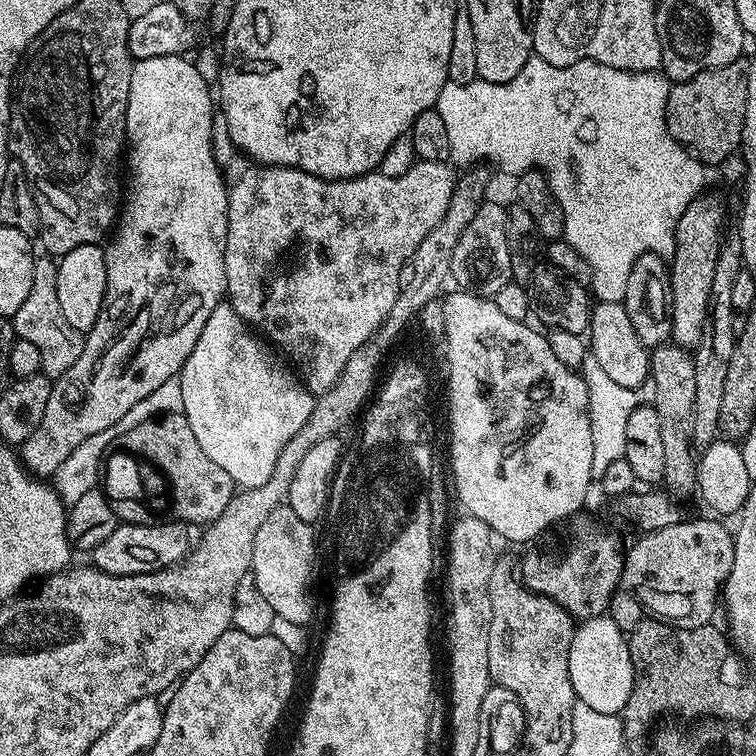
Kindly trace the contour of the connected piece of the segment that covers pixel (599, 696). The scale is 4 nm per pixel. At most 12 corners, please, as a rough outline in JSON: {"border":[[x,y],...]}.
{"border":[[606,614],[577,623],[577,701],[623,713],[634,686],[628,636]]}

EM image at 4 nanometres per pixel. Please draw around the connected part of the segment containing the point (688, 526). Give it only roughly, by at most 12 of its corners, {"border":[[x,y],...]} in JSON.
{"border":[[720,518],[643,533],[622,584],[675,628],[713,623],[734,566]]}

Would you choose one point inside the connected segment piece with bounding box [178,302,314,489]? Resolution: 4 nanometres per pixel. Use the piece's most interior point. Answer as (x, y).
(243, 406)

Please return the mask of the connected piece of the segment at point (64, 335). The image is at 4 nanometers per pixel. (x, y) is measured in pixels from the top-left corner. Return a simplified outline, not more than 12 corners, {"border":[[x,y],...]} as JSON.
{"border":[[35,257],[34,282],[18,314],[17,337],[38,346],[40,371],[66,374],[85,333],[58,307],[56,265]]}

